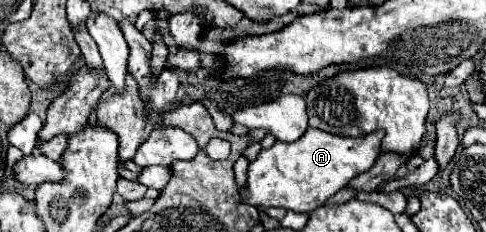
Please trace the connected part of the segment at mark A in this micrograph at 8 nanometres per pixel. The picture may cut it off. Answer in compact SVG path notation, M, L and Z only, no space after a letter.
M307 128L297 142L287 144L277 140L271 148L261 150L257 160L249 164L247 188L241 190L241 198L261 210L281 206L285 210L309 214L323 206L335 192L345 188L355 176L367 172L375 164L381 152L383 134L383 130L375 130L361 138L349 138Z

